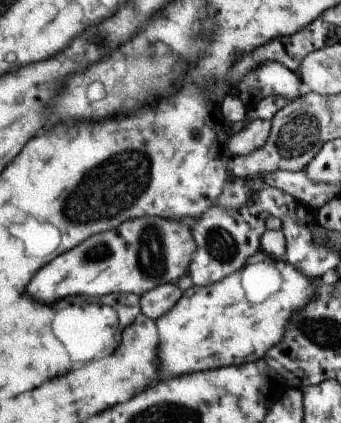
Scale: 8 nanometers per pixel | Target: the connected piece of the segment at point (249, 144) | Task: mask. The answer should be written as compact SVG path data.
M258 118L246 122L244 128L240 128L229 138L226 145L229 155L250 154L260 148L268 138L270 123L268 120Z

